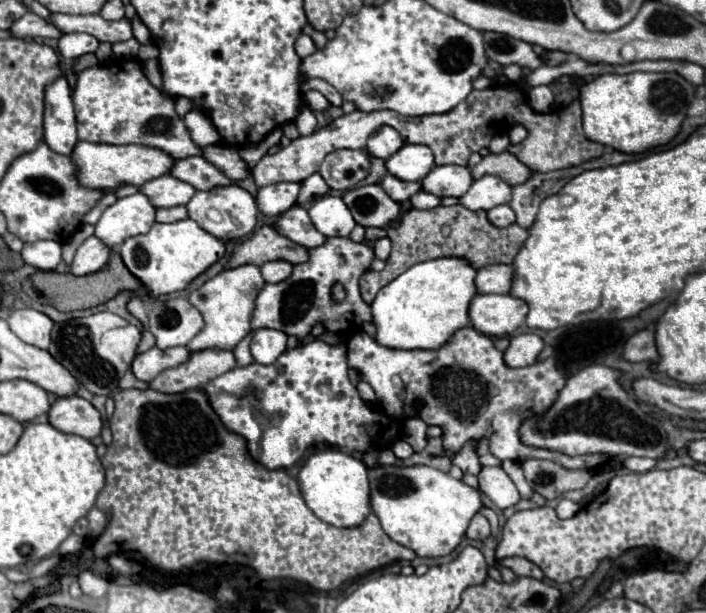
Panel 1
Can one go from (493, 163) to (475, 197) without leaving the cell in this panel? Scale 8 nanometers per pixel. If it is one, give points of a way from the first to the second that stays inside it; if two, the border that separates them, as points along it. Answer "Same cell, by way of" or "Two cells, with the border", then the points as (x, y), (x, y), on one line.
Two cells, with the border (475, 179), (480, 179), (482, 178), (482, 176), (485, 175), (494, 175), (498, 176), (498, 178), (502, 178), (502, 180), (505, 180), (512, 187)

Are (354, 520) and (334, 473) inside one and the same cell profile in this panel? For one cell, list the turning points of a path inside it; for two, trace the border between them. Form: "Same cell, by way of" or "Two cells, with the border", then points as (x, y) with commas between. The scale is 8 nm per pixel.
Same cell, by way of (344, 497)

